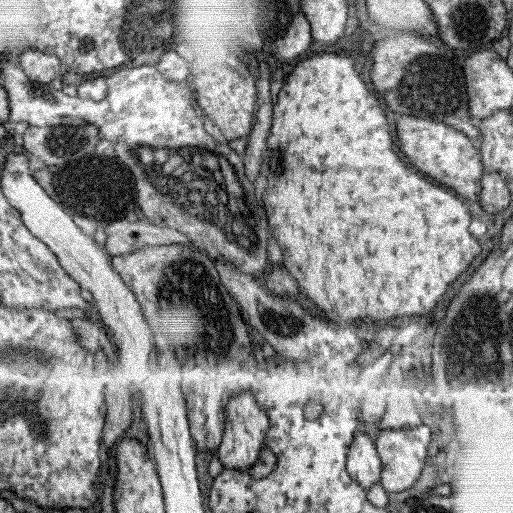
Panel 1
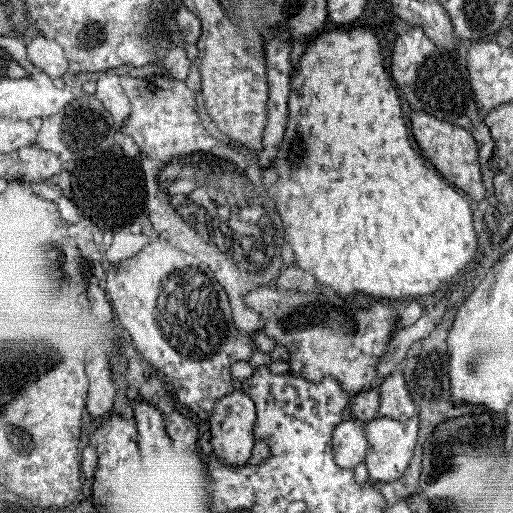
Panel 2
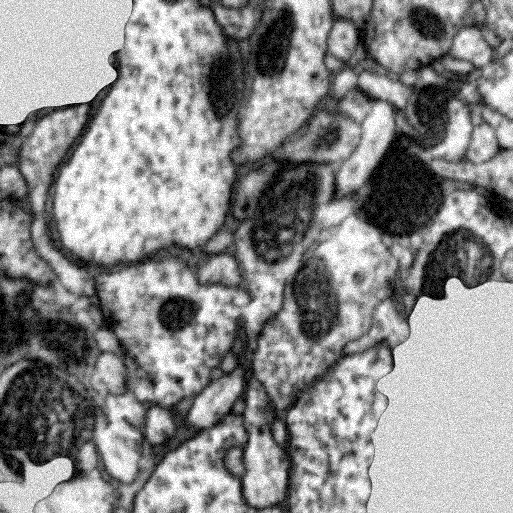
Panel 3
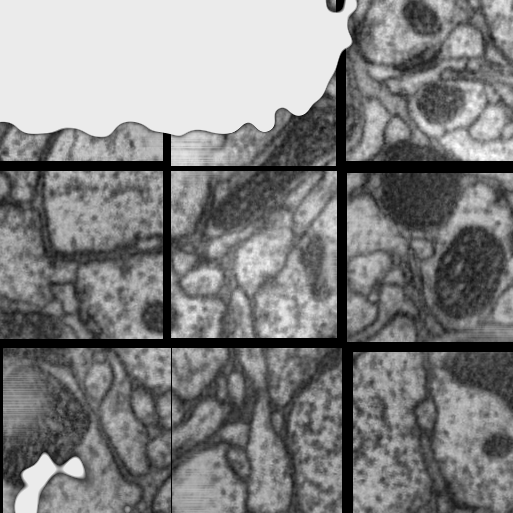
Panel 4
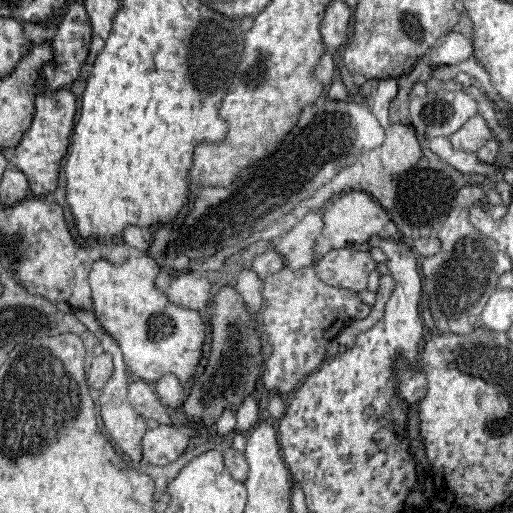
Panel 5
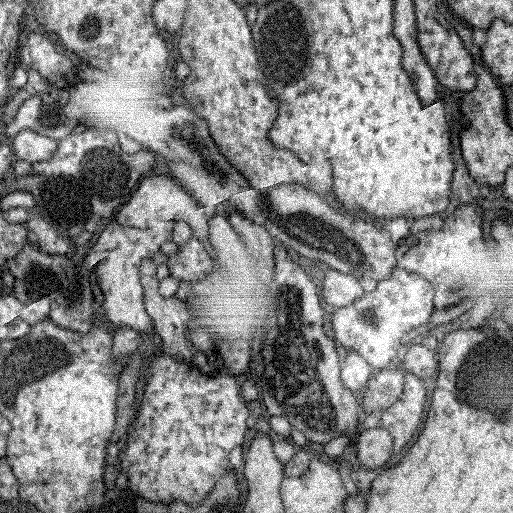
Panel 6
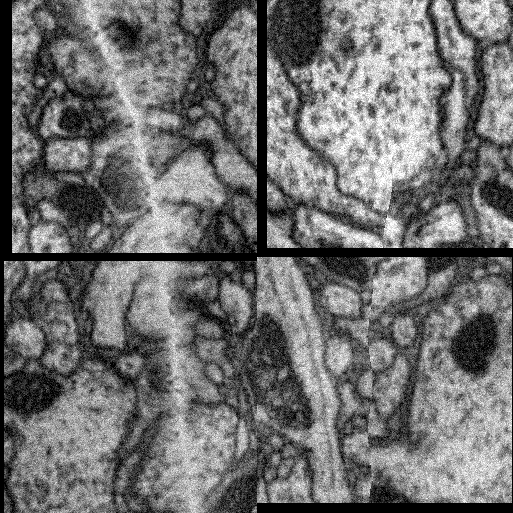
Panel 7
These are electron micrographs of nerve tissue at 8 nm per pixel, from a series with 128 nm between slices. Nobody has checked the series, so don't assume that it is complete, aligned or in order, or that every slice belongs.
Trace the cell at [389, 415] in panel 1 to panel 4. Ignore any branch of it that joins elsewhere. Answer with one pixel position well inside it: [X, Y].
[98, 379]

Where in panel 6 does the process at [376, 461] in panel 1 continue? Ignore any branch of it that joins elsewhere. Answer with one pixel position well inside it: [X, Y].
[356, 375]

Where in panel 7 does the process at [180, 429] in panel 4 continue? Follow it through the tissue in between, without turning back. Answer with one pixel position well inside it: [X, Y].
[358, 448]

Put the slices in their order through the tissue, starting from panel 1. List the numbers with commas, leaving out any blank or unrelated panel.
1, 2, 3, 4, 5, 6, 7

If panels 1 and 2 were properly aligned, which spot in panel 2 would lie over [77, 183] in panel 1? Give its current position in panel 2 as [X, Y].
[95, 185]

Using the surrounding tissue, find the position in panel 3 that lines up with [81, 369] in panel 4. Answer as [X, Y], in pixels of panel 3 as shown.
[86, 357]

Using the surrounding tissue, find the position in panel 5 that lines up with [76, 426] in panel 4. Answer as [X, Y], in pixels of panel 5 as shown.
[77, 424]

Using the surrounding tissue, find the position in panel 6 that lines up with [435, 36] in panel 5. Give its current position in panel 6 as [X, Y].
[58, 42]

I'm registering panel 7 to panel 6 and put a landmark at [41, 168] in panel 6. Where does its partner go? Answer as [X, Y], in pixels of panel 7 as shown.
[69, 172]

